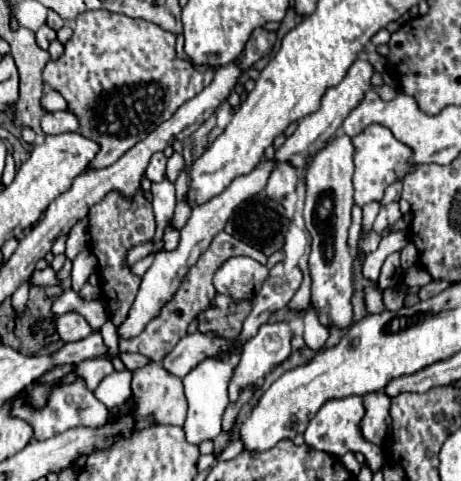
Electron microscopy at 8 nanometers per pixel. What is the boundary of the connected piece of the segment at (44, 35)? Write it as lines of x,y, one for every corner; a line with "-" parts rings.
44,24
44,26
36,32
36,40
38,40
38,46
40,46
42,50
48,50
50,42
56,40
56,32

